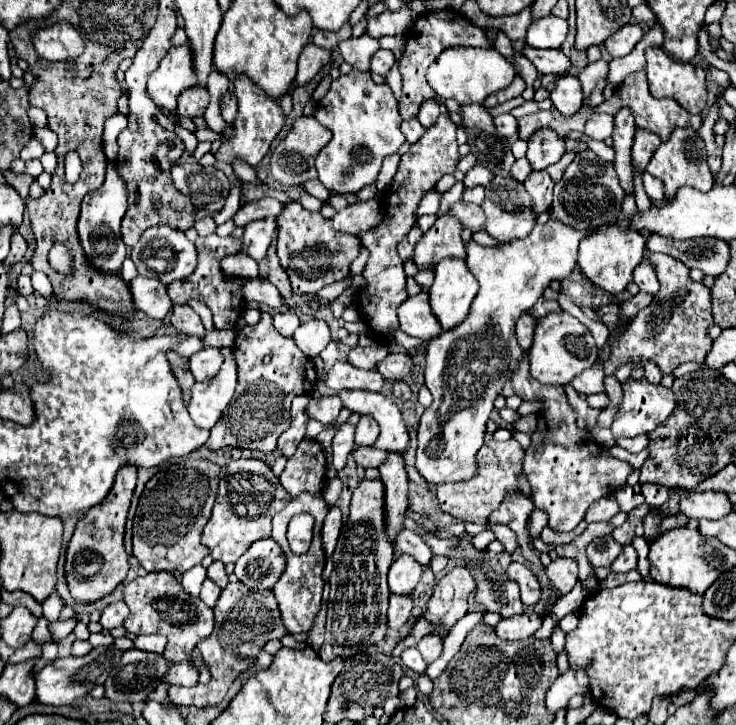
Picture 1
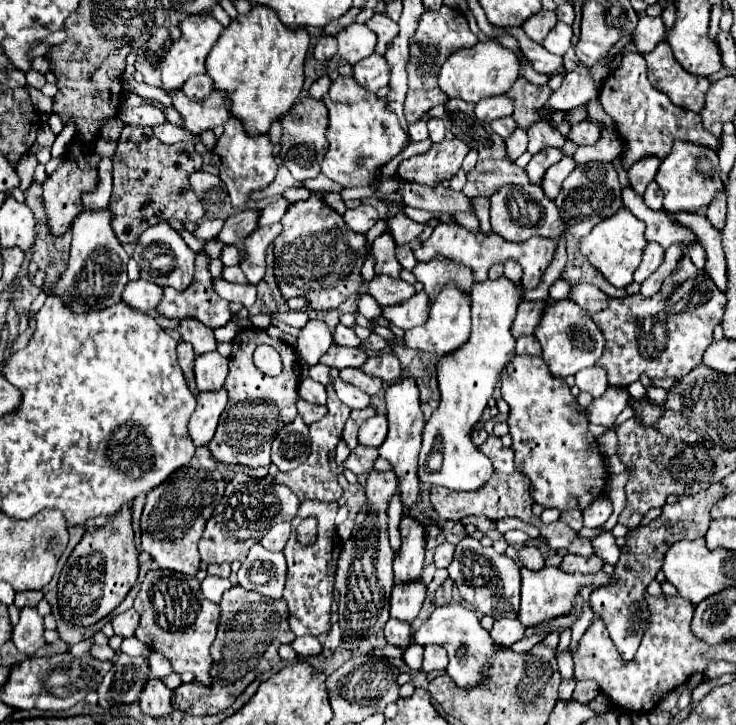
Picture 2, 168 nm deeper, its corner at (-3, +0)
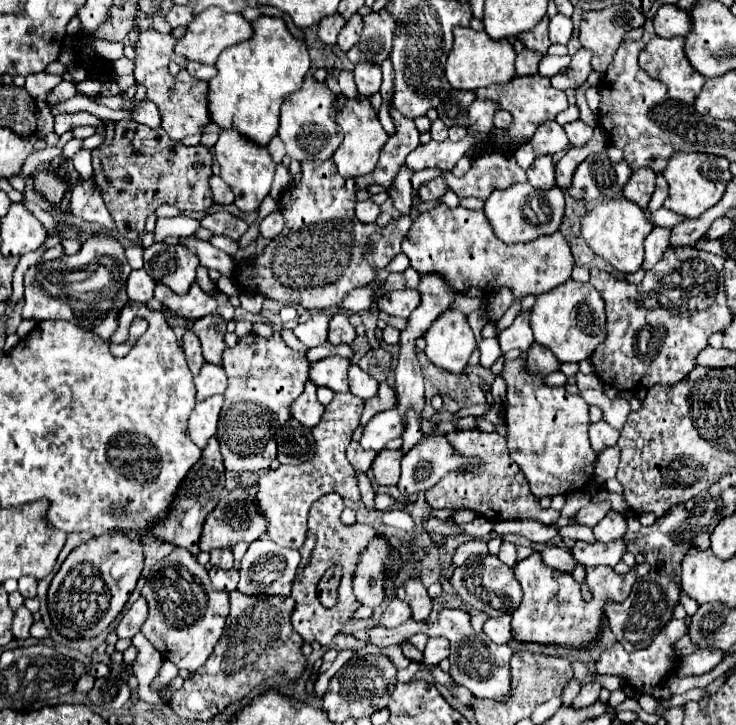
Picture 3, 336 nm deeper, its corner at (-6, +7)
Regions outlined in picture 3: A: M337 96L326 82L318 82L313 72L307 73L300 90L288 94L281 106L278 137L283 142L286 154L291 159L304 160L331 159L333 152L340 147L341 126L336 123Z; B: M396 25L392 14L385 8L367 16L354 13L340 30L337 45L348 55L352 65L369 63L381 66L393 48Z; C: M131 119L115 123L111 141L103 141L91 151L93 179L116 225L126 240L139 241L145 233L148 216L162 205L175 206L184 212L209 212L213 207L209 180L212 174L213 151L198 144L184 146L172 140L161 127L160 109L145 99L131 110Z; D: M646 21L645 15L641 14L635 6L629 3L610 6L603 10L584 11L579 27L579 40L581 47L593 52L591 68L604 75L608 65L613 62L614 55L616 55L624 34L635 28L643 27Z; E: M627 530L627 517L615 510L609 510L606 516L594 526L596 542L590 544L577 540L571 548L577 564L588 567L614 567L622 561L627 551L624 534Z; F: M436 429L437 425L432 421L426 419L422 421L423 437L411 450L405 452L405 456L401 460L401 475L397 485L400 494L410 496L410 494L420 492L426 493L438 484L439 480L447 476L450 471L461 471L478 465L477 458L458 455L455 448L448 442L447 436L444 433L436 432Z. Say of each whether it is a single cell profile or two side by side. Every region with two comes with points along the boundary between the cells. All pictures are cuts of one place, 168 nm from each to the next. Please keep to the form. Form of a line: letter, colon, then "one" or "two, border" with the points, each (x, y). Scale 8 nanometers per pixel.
A: one
B: two, border (363, 16), (359, 38), (345, 53)
C: two, border (131, 118), (138, 123), (160, 127)
D: one
E: two, border (623, 537), (607, 542), (596, 541)
F: one

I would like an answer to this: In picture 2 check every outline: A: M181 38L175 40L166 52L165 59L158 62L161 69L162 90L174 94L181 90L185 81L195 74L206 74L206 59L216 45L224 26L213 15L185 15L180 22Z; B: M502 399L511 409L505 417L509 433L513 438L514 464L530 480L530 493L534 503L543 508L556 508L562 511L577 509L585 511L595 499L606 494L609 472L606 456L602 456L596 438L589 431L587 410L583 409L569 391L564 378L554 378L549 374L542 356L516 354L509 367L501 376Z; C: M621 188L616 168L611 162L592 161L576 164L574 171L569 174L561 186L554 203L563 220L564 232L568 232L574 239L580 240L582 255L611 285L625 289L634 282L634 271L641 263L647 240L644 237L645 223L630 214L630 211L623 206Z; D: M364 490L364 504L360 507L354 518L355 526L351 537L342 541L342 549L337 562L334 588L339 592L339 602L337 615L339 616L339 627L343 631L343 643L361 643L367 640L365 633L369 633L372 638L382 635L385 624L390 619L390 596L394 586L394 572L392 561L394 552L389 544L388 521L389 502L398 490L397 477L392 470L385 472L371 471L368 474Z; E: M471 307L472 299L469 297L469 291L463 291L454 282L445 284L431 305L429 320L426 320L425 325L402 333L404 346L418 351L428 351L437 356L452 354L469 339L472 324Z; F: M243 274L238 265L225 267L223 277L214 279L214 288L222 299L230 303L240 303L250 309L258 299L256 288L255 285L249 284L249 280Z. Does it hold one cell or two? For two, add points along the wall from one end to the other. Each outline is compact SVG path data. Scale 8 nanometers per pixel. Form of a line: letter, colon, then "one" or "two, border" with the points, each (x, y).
A: one
B: one
C: two, border (623, 207), (601, 220), (583, 238), (579, 239)
D: one
E: one
F: two, border (221, 278), (233, 283), (250, 284)

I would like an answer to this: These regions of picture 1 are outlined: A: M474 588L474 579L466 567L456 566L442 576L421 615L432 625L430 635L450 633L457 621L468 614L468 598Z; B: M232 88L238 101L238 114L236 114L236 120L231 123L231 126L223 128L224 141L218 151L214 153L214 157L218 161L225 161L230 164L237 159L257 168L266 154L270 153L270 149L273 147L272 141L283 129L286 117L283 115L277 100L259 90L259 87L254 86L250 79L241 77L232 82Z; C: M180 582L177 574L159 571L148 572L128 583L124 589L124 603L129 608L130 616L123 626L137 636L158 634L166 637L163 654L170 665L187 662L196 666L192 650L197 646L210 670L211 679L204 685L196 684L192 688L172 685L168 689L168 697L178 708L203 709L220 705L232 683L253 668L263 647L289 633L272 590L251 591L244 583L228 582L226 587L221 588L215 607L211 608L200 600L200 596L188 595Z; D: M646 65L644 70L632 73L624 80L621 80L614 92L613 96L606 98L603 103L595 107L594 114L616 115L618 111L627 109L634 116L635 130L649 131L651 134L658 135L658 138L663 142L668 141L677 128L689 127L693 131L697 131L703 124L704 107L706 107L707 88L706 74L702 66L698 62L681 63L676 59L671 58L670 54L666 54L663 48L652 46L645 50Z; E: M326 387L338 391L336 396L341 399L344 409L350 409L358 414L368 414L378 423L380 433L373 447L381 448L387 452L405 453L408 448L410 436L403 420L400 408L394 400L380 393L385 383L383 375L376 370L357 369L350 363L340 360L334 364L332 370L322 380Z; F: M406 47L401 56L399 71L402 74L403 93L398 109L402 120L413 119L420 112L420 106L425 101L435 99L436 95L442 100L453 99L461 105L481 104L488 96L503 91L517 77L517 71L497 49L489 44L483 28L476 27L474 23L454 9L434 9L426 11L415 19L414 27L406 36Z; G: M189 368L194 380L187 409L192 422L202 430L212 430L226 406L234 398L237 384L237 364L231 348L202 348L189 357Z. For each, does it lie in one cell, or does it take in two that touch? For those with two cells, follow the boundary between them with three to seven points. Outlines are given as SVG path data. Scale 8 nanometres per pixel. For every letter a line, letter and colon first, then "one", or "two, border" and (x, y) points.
A: one
B: one
C: two, border (213, 608), (213, 628), (210, 634), (197, 646)
D: two, border (644, 69), (648, 90), (654, 96), (671, 97), (689, 112), (701, 114)
E: two, border (338, 391), (349, 388), (379, 392)
F: two, border (491, 46), (458, 45), (446, 48), (429, 65), (425, 73), (428, 85), (437, 94)
G: two, border (221, 348), (220, 352), (223, 362), (220, 370), (214, 377), (197, 382)

